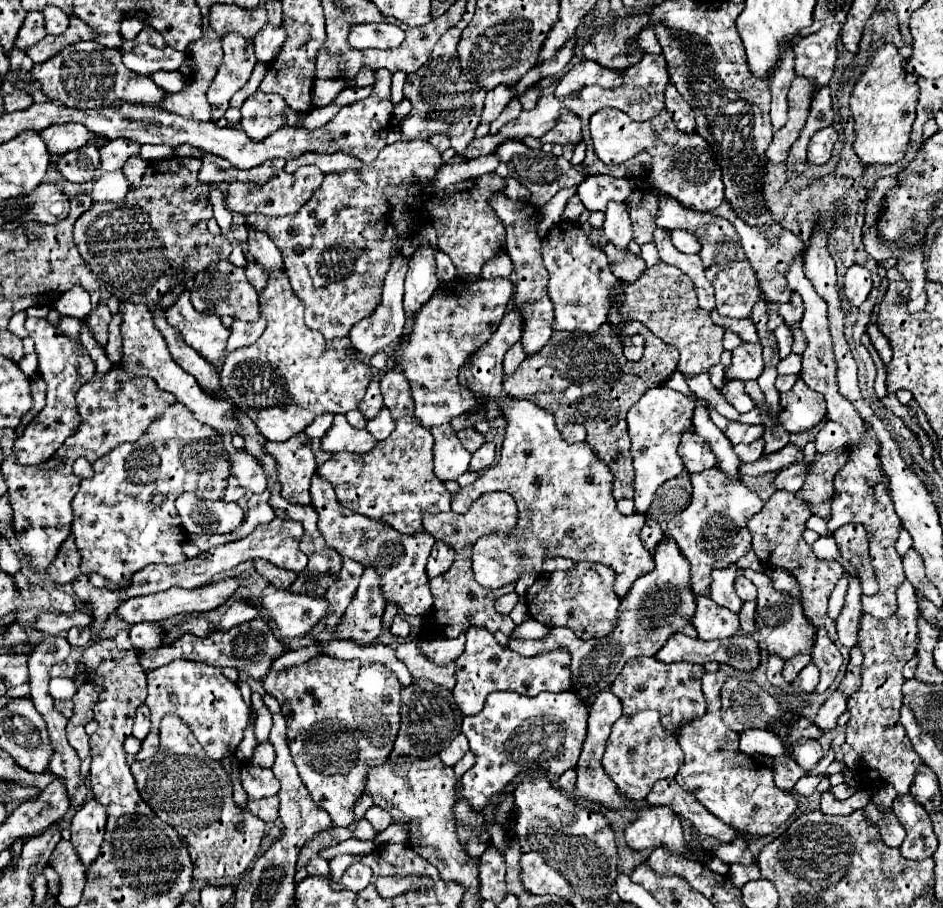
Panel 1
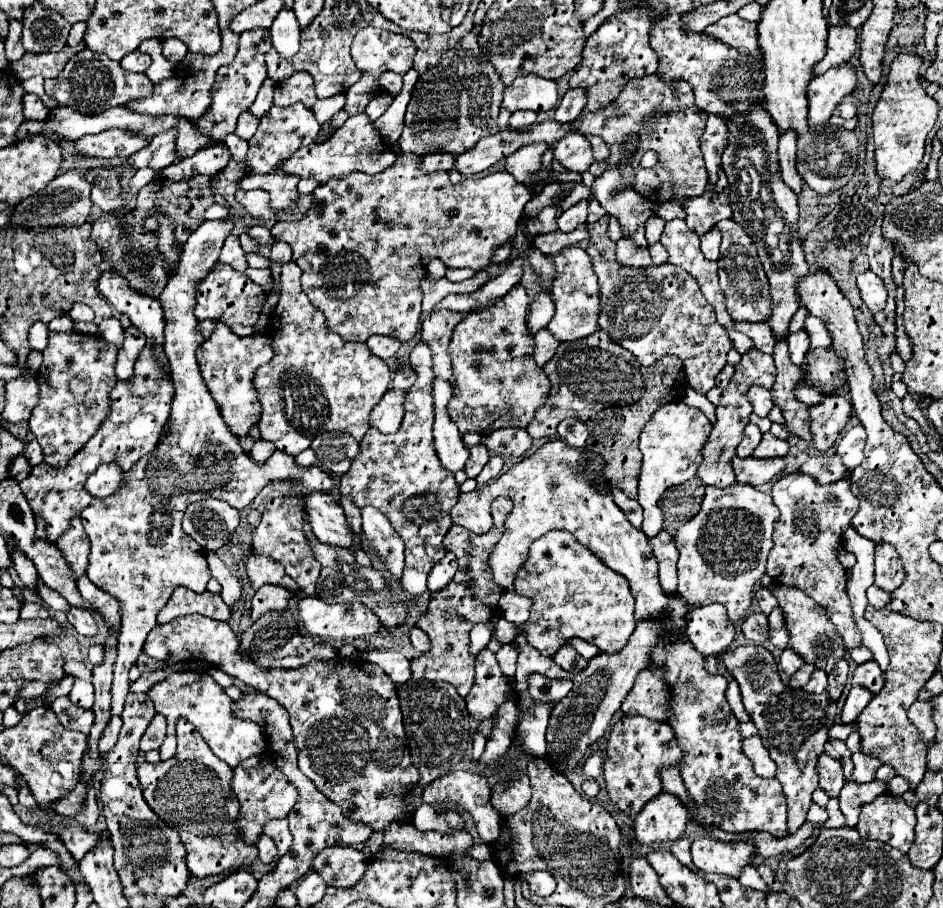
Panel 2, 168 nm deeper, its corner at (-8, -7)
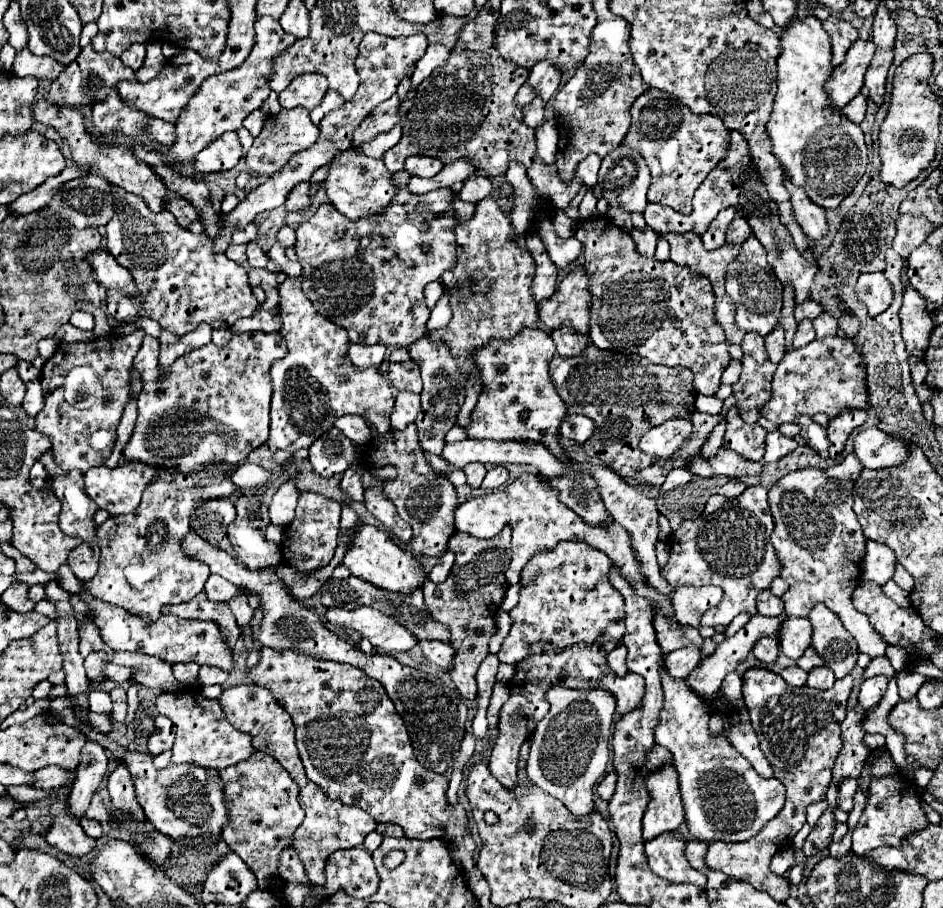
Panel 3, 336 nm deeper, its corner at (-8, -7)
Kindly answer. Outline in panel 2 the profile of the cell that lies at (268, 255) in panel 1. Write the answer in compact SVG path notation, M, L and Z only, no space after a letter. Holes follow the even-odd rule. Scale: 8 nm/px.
M252 226L250 230L248 230L248 234L254 238L254 240L258 240L262 246L274 246L276 244L276 240L274 240L274 236L270 234L270 230L266 228L266 226Z

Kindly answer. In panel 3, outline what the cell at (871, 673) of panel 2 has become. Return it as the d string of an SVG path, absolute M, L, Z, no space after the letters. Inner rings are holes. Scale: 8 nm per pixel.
M886 656L874 658L870 662L870 666L864 670L864 678L872 678L872 676L878 676L878 674L884 674L888 678L892 678L896 674L896 670L892 668L892 664L890 664L890 660Z

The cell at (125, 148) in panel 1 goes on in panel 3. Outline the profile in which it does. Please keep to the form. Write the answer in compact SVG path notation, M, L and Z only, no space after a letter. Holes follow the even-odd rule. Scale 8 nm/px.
M264 16L256 22L256 44L246 58L246 62L230 72L216 74L204 84L200 84L200 90L188 104L182 108L182 114L176 122L176 144L170 146L170 158L174 162L194 158L200 150L204 150L208 144L212 144L218 136L222 136L228 130L238 130L244 122L244 118L262 106L262 102L270 94L268 80L272 78L272 64L274 58L280 56L280 52L286 52L296 42L294 36L288 36L278 20L272 20L270 16Z

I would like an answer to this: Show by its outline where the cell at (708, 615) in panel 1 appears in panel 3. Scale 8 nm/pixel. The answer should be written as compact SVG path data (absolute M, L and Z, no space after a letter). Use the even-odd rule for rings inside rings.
M686 646L686 648L680 648L676 652L670 652L666 654L666 668L668 668L668 674L672 678L686 678L698 664L700 664L700 650L696 646Z

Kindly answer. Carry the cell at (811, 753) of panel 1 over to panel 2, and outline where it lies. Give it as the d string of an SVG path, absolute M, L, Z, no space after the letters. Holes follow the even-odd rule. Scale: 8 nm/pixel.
M820 754L816 770L820 776L820 788L826 790L828 796L838 796L844 786L844 774L842 774L840 762L826 754Z

